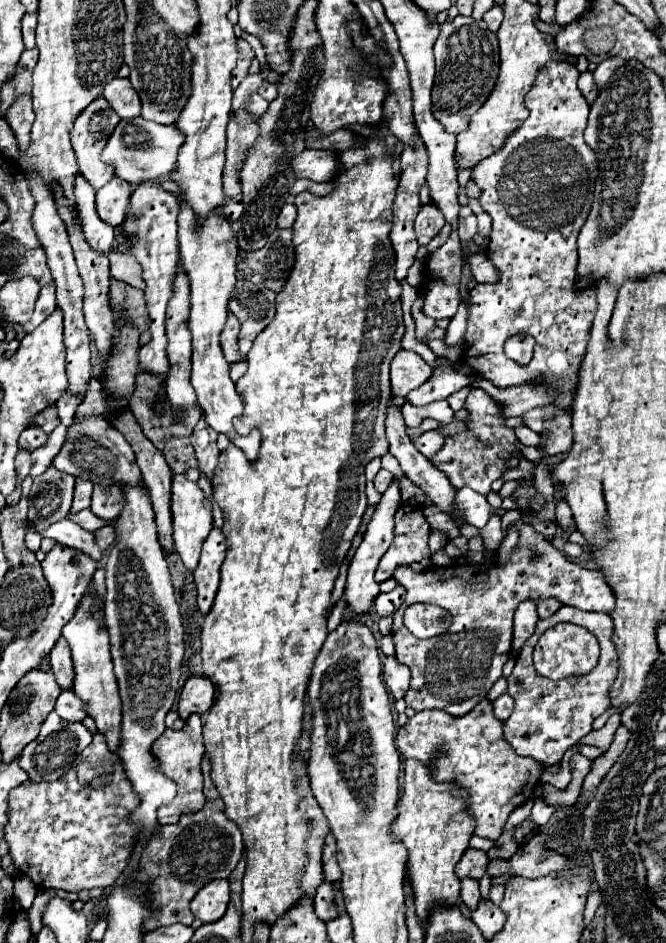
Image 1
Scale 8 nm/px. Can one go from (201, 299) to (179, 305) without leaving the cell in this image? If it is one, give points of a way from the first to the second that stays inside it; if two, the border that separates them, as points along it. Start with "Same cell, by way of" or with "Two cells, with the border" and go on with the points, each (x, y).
Two cells, with the border (179, 261), (183, 264), (184, 270), (188, 275), (191, 288), (191, 310), (189, 313), (189, 329), (192, 333), (193, 350), (191, 357), (191, 384)

